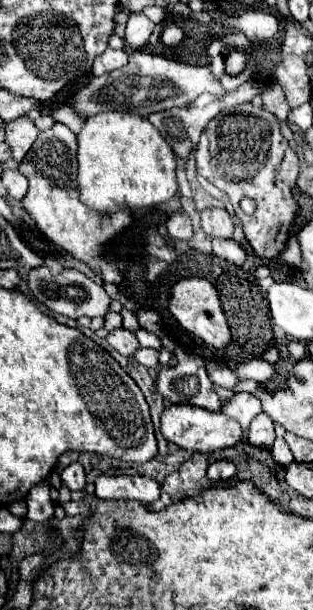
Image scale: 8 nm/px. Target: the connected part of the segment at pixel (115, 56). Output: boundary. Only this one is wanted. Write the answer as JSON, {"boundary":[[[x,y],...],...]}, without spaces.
{"boundary":[[[107,49],[101,57],[97,57],[95,59],[95,63],[93,63],[93,75],[105,75],[105,73],[111,73],[111,71],[115,71],[115,69],[121,69],[121,67],[125,67],[125,63],[127,63],[129,59],[127,59],[127,53],[121,49],[121,51],[117,51],[117,49]]]}

